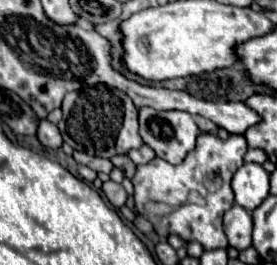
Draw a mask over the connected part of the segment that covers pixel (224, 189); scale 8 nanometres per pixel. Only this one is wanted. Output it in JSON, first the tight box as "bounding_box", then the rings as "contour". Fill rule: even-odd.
{"bounding_box":[132,133,248,249],"contour":[[[200,133],[196,147],[188,153],[184,163],[170,165],[168,161],[156,157],[146,165],[138,165],[132,177],[136,211],[154,225],[154,231],[160,237],[176,233],[186,243],[196,239],[204,249],[226,249],[228,239],[222,229],[222,215],[234,205],[230,179],[244,163],[242,157],[246,149],[248,145],[242,135],[230,135],[228,139],[220,139],[214,133]],[[150,201],[164,203],[172,211],[168,215],[154,215],[146,207],[146,203]]]}

